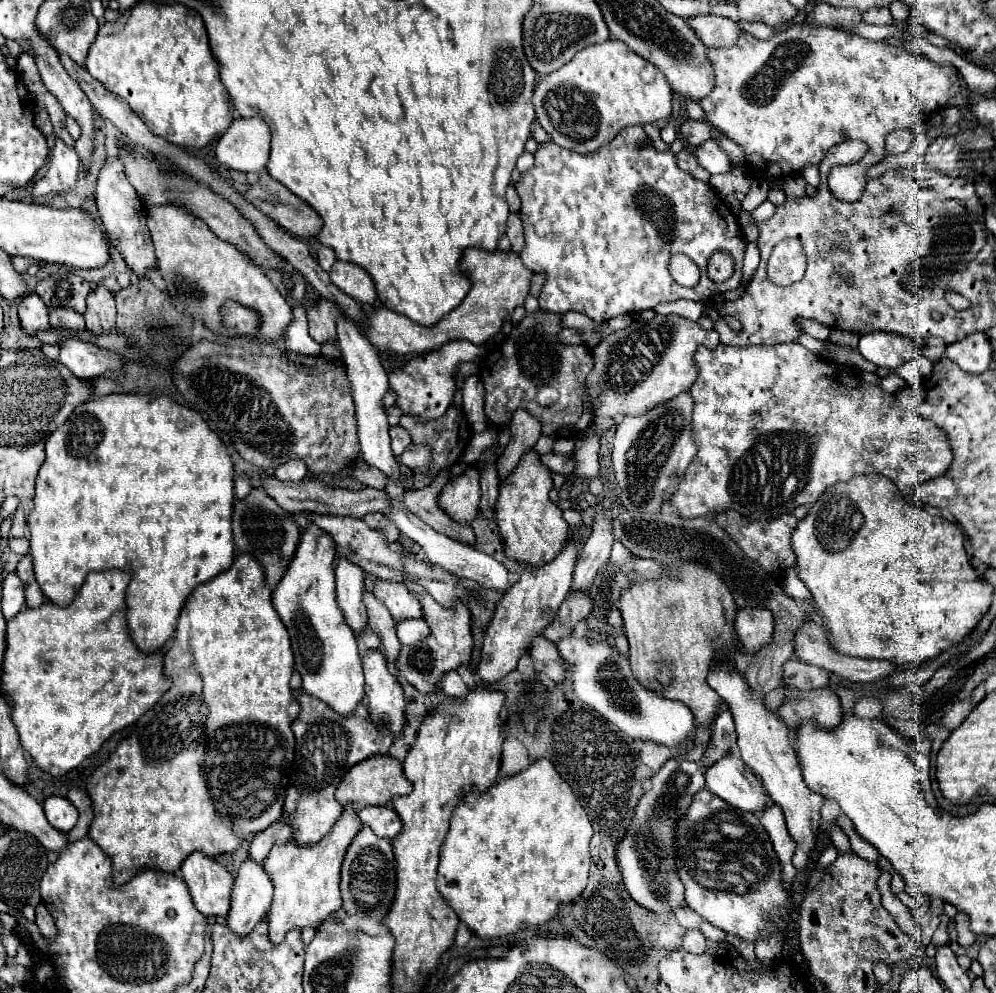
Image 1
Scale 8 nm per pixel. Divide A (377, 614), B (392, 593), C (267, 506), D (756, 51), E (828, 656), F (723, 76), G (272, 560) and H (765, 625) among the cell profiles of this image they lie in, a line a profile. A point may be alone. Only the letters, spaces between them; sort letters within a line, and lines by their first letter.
A
B
C G
D F
E
H

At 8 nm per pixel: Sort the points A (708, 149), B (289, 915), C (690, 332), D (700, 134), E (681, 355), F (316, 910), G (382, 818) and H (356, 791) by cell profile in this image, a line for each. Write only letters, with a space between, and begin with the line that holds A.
A
B F
C E
D
G
H

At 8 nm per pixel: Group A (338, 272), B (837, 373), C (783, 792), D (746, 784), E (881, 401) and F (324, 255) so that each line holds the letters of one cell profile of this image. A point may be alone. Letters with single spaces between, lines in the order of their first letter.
A
B E
C
D
F

